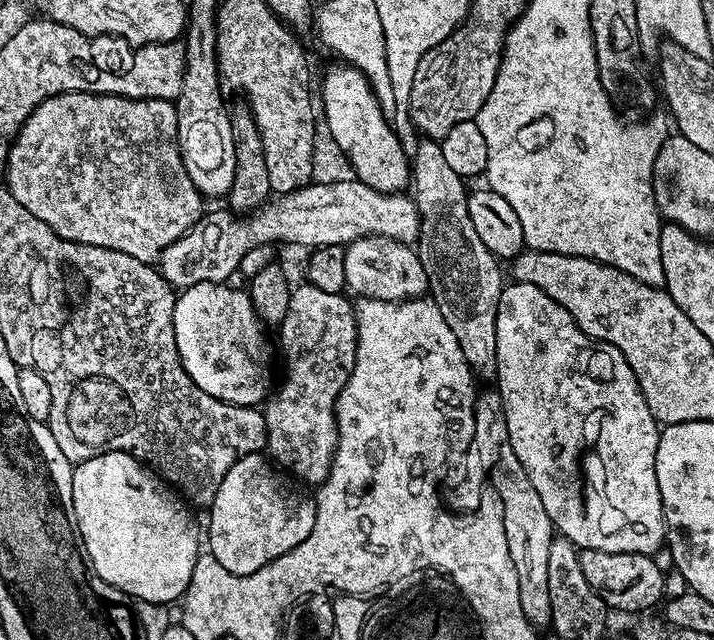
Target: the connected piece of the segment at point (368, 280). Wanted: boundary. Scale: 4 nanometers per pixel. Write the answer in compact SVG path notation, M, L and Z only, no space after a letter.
M363 236L353 240L344 249L344 265L347 291L366 300L415 300L429 291L419 251L394 238Z

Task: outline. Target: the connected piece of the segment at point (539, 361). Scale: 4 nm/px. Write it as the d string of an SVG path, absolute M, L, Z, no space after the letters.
M508 282L501 287L500 297L498 298L498 314L496 315L496 378L494 384L502 398L502 406L506 410L506 430L510 430L510 446L514 446L514 454L518 454L518 462L522 462L522 466L526 470L530 482L534 482L534 490L538 490L538 498L542 498L542 506L546 506L546 514L552 520L553 529L555 529L559 535L572 541L577 549L593 548L594 550L602 550L603 552L633 552L634 554L642 554L643 556L652 556L653 552L660 545L663 545L666 540L665 507L660 497L658 478L656 477L656 451L658 450L658 442L660 441L662 431L661 425L654 418L654 414L650 414L650 406L646 406L646 398L634 378L634 370L630 370L630 362L626 362L622 350L618 350L612 344L607 344L605 340L596 340L593 336L586 335L582 329L576 332L576 329L579 328L578 322L574 322L574 318L568 320L570 315L571 314L564 316L564 308L562 305L558 302L554 302L554 298L550 298L538 286Z

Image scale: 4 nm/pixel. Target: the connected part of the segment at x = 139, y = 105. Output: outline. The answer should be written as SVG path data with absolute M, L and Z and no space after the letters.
M96 90L63 92L46 98L32 111L30 118L26 118L26 122L20 128L20 133L12 142L12 147L8 149L6 179L8 179L6 181L8 193L18 202L22 202L22 206L26 206L26 210L30 210L34 218L46 222L46 226L50 226L50 230L54 230L62 238L79 244L118 250L122 254L130 254L130 258L138 258L144 264L159 261L166 246L178 242L178 238L186 235L198 223L205 211L205 201L200 191L194 186L194 182L190 182L190 174L186 174L186 166L182 162L182 154L178 146L178 114L176 105L171 100L132 100L128 96L101 94Z

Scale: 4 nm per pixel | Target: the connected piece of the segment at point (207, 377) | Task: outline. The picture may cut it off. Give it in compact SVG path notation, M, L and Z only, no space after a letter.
M202 282L177 295L174 334L178 354L186 374L190 374L206 394L227 404L256 406L270 392L264 368L260 365L268 356L268 344L264 341L266 328L247 291L228 287L232 286Z

